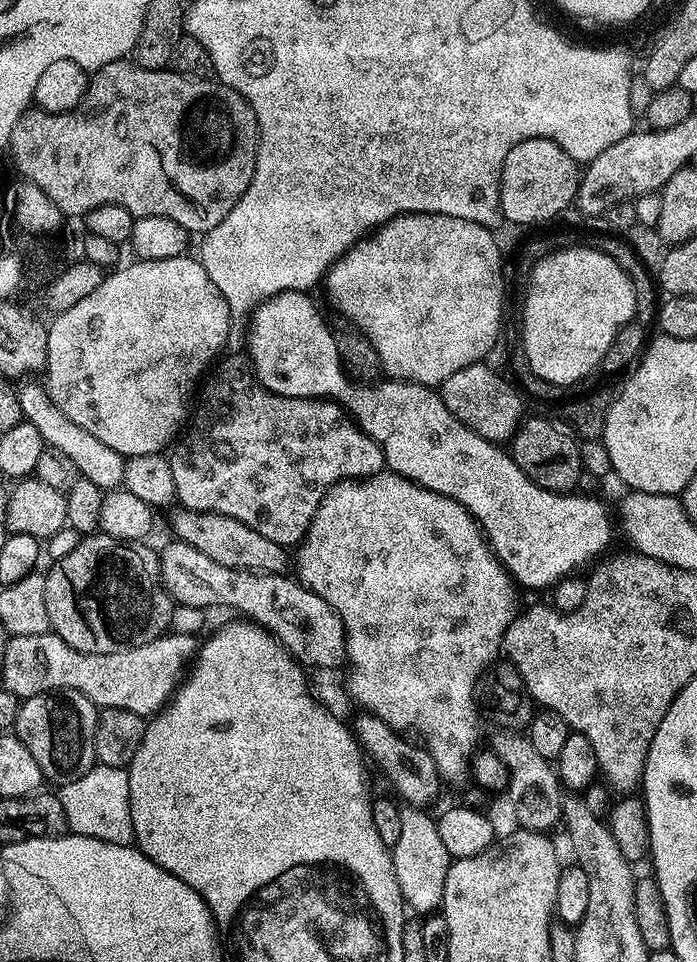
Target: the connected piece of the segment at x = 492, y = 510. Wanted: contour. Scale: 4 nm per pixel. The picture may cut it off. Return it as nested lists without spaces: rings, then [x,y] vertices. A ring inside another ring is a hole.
[[[307,291],[303,292],[278,292],[269,295],[267,298],[261,299],[260,304],[253,312],[250,313],[250,319],[247,321],[246,327],[246,351],[247,359],[250,361],[250,367],[259,380],[263,388],[268,388],[274,394],[279,396],[289,396],[290,398],[331,398],[339,402],[351,415],[354,417],[360,429],[363,430],[370,438],[374,438],[374,442],[378,442],[384,449],[384,462],[387,471],[397,472],[400,476],[405,476],[408,480],[412,480],[416,484],[422,485],[423,488],[434,490],[438,494],[442,494],[446,498],[450,498],[454,502],[458,502],[464,507],[468,513],[475,518],[476,523],[484,530],[484,535],[488,538],[488,543],[492,545],[492,550],[496,557],[504,564],[504,569],[508,571],[509,576],[521,589],[524,588],[544,588],[551,589],[556,581],[563,576],[571,575],[575,570],[580,570],[580,567],[587,562],[591,556],[599,557],[604,547],[608,544],[610,536],[610,528],[608,526],[608,518],[602,505],[598,501],[592,500],[588,494],[561,494],[551,492],[542,486],[538,486],[530,478],[526,478],[526,474],[522,474],[522,470],[512,460],[511,455],[507,451],[504,452],[499,443],[482,438],[478,434],[474,434],[474,430],[470,430],[465,424],[462,424],[458,417],[450,410],[446,410],[446,406],[442,402],[439,391],[433,390],[426,384],[410,384],[407,380],[394,380],[391,378],[385,379],[379,386],[357,386],[352,383],[343,370],[340,351],[336,345],[337,337],[332,336],[332,332],[328,329],[326,321],[320,317],[320,312],[316,309],[316,304],[311,300]]]

